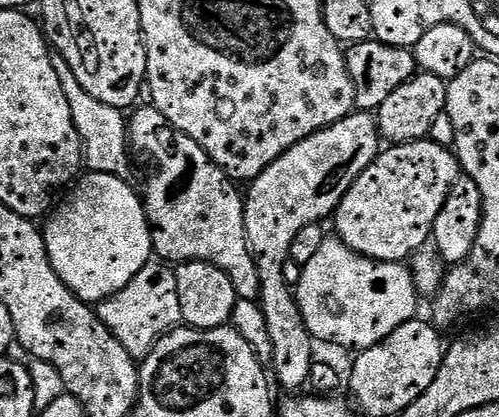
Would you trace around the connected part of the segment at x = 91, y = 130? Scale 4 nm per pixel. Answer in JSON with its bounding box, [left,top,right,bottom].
[51,51,130,179]

